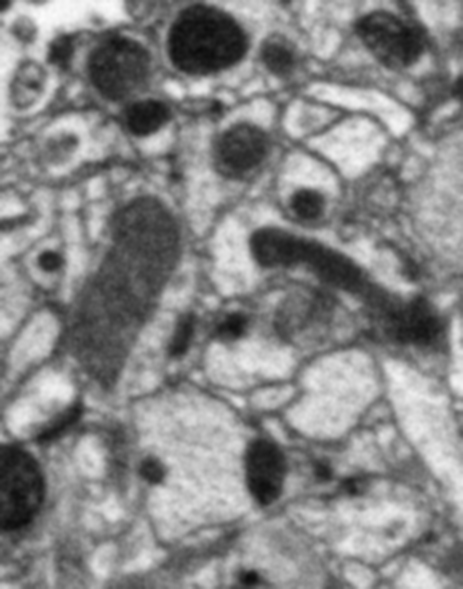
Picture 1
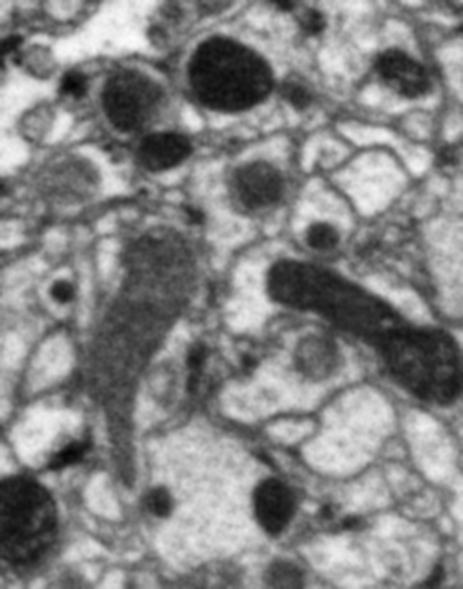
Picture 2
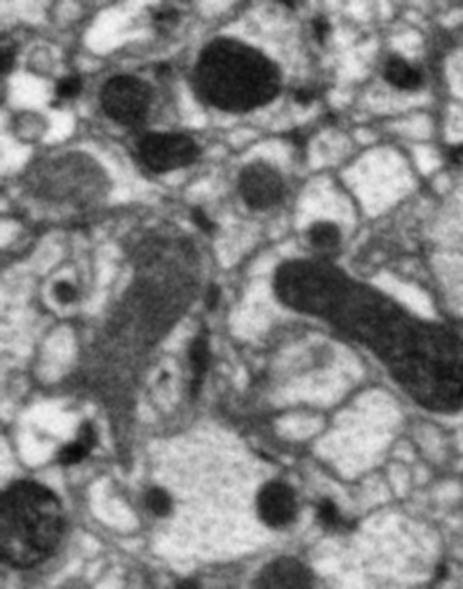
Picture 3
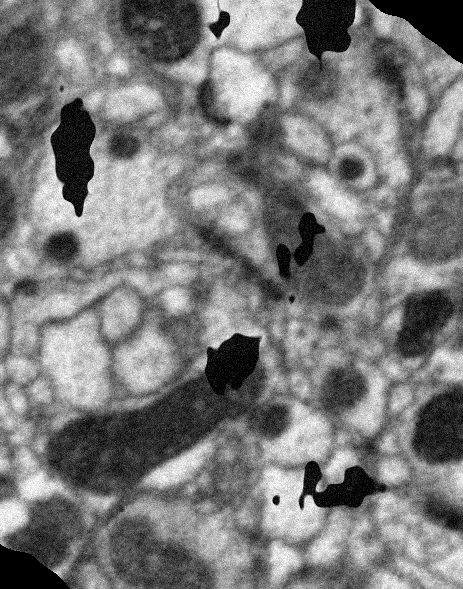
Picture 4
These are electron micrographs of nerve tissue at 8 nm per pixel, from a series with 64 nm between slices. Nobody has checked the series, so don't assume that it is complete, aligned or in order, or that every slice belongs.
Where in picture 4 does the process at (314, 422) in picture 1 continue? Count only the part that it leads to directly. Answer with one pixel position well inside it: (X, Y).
(71, 354)

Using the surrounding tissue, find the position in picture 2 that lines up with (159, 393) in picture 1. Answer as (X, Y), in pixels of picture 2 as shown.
(166, 426)

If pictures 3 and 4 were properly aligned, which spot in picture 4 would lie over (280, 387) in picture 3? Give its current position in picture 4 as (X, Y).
(162, 306)

